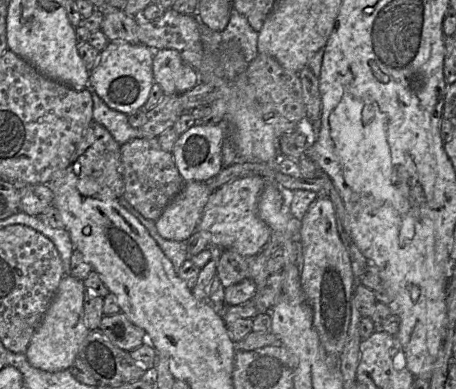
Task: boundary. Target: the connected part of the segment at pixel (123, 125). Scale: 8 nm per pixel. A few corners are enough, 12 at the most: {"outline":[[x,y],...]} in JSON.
{"outline":[[90,84],[93,120],[121,146],[142,138],[127,114],[108,107]]}

